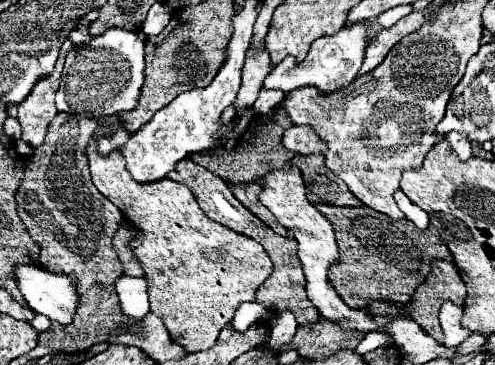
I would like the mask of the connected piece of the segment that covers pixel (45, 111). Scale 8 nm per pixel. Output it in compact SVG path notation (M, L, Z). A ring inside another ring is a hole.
M72 41L62 43L54 71L48 77L44 77L44 81L36 81L36 85L32 87L32 93L18 105L18 121L22 125L20 139L24 143L28 143L32 149L42 145L42 141L46 137L48 123L58 113L54 107L54 95L56 95L58 85L60 85L64 57L72 47L74 47Z

